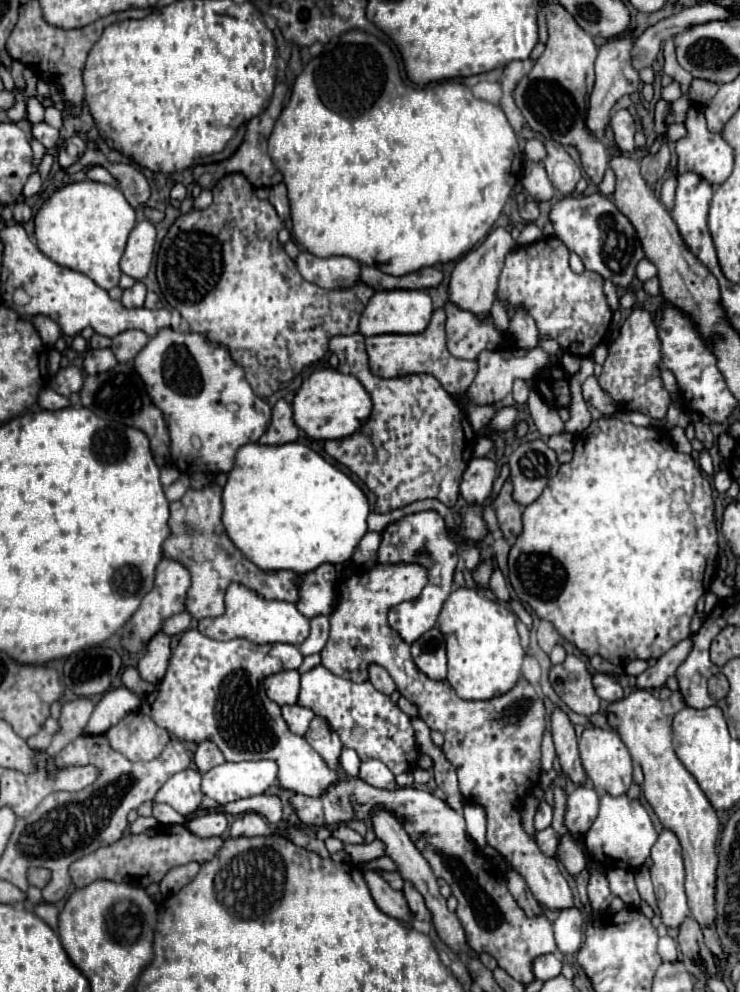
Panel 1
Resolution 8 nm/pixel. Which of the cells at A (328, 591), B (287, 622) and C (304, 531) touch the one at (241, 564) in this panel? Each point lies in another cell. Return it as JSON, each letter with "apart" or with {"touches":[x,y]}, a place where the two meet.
{"A":{"touches":[298,588]},"B":{"touches":[249,588]},"C":{"touches":[239,549]}}

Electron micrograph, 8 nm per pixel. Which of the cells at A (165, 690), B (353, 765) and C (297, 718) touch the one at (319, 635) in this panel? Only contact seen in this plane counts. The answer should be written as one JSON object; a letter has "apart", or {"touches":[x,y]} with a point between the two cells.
{"A":{"touches":[299,651]},"B":"apart","C":"apart"}

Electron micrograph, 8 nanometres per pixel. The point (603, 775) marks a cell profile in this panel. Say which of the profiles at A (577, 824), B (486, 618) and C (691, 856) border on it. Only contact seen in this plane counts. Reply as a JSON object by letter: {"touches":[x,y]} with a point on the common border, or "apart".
{"A":{"touches":[593,788]},"B":"apart","C":{"touches":[623,742]}}

